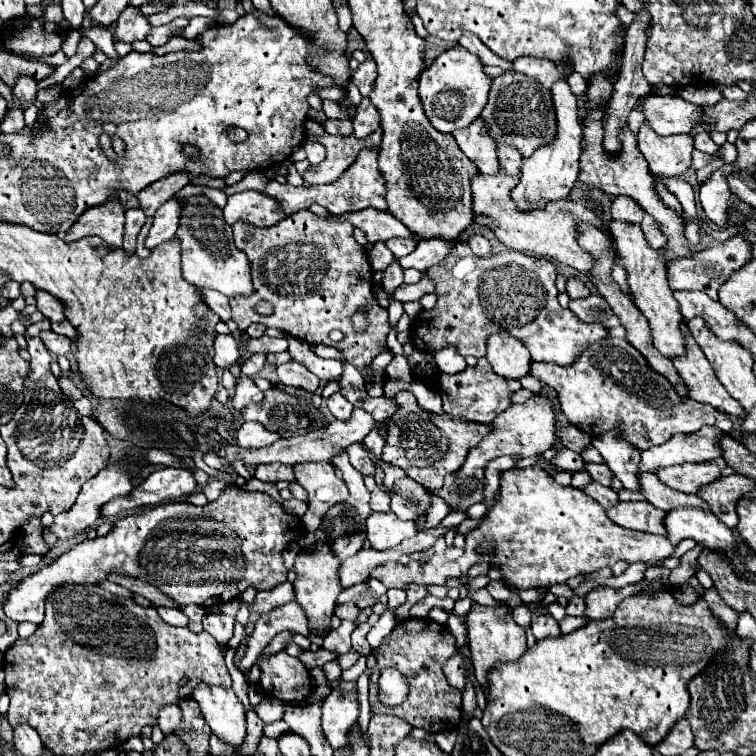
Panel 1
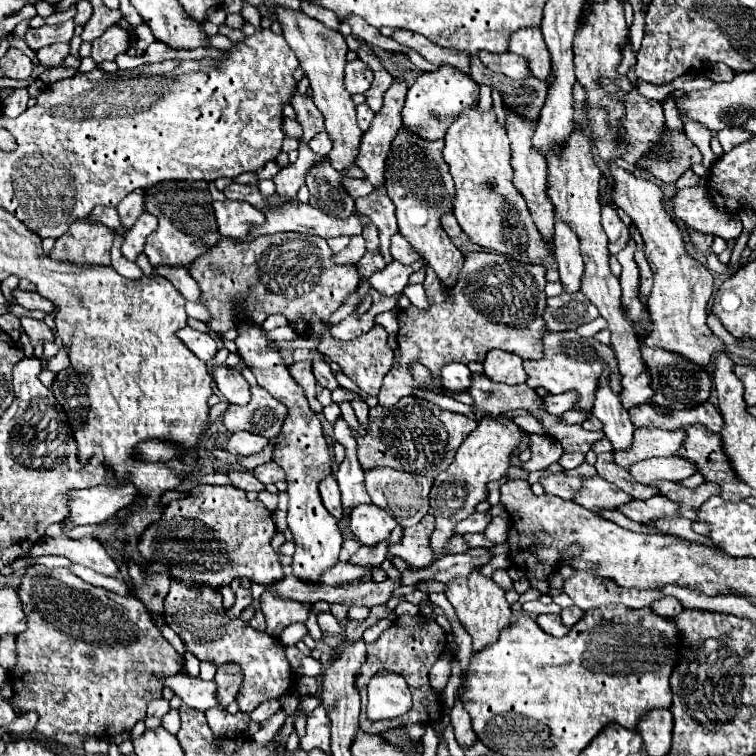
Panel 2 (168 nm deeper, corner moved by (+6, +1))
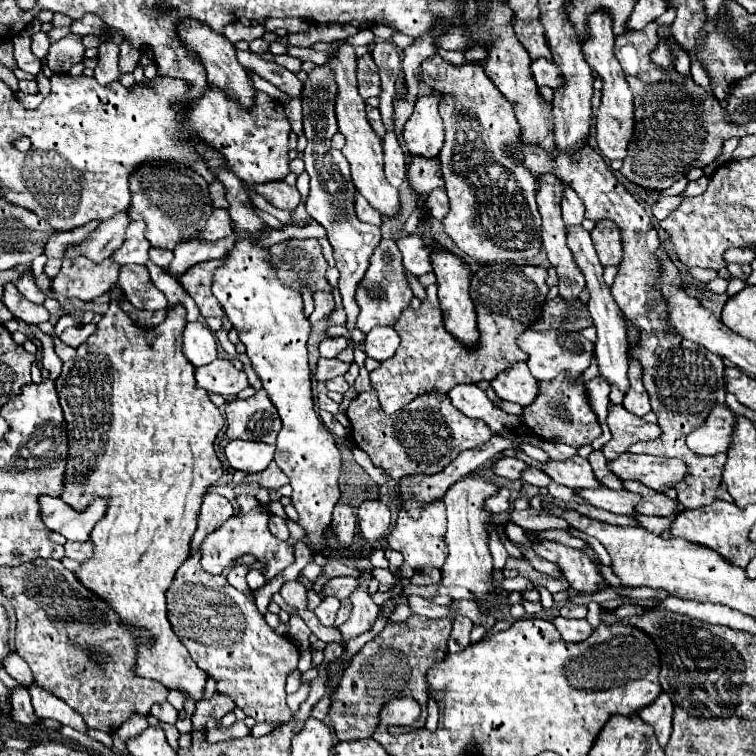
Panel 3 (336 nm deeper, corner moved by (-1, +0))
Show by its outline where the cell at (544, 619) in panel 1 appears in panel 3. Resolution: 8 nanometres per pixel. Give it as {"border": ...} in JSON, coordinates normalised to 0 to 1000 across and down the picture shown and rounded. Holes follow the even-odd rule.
{"border":[[[735,816],[730,824],[741,835],[743,845],[746,848],[754,848],[754,851],[772,848],[786,835],[786,829],[775,819],[746,819],[746,816]]]}

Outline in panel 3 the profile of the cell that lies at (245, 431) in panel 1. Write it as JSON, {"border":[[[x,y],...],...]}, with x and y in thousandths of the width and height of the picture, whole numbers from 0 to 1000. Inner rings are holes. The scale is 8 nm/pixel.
{"border":[[[304,583],[299,589],[299,607],[307,620],[323,626],[349,623],[362,607],[362,589],[336,583]]]}

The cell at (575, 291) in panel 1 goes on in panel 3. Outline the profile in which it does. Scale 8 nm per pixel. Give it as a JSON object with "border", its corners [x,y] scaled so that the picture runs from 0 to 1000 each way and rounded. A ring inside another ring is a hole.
{"border":[[[746,245],[746,255],[743,255],[743,290],[749,298],[762,298],[762,295],[770,295],[772,290],[772,269],[765,263],[762,253],[757,247],[749,247]]]}

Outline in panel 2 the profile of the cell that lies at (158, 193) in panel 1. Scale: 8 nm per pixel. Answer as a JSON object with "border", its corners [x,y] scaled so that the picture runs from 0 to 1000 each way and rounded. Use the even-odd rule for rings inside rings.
{"border":[[[179,251],[168,262],[163,262],[163,267],[157,267],[155,280],[160,286],[160,299],[173,302],[184,283],[189,283],[189,257],[192,251]]]}

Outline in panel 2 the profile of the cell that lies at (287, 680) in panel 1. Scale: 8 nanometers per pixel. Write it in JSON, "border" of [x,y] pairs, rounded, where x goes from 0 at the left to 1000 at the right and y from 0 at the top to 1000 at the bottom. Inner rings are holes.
{"border":[[[226,767],[226,780],[218,791],[218,823],[239,841],[239,847],[263,873],[279,873],[287,881],[298,876],[319,878],[321,907],[313,918],[319,942],[335,942],[345,929],[372,923],[390,905],[374,852],[351,836],[335,833],[319,820],[303,820],[298,815],[290,780],[266,778],[258,783],[239,770]]]}

